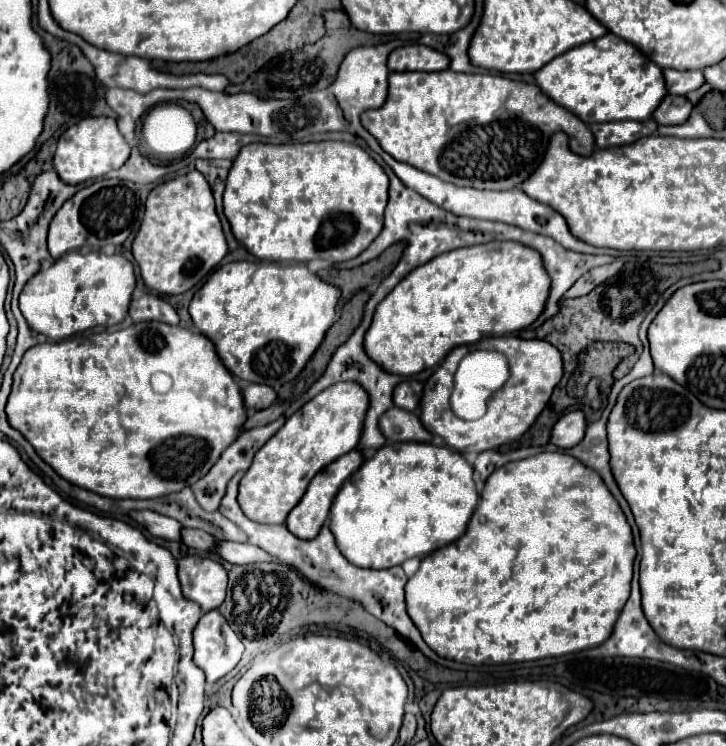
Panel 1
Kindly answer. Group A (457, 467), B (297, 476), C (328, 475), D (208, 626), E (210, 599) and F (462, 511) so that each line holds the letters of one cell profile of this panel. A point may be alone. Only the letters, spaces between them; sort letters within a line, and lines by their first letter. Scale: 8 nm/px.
A F
B
C
D
E

